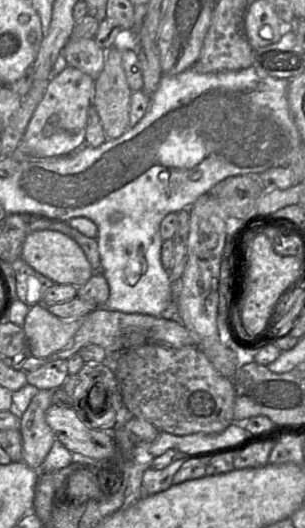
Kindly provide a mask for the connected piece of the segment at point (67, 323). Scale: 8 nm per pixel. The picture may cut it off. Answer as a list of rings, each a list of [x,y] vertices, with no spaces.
[[[43,304],[29,306],[23,330],[28,340],[28,353],[34,357],[46,358],[68,345],[82,325],[83,319],[62,319],[48,311]]]

